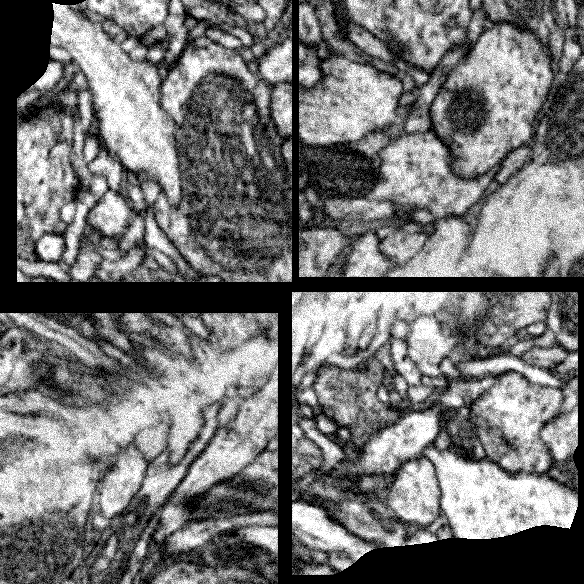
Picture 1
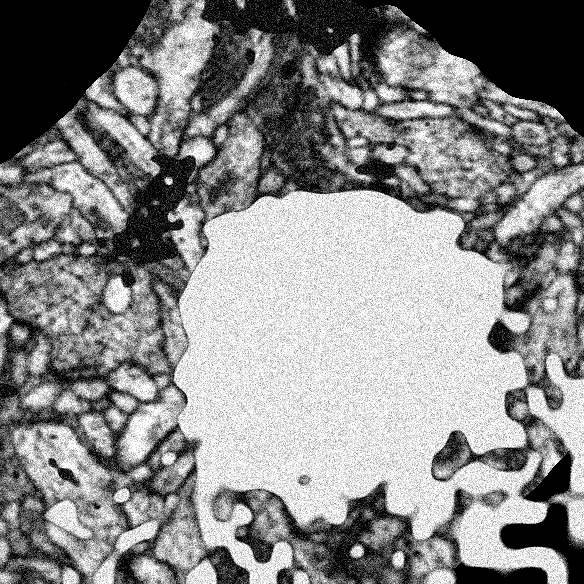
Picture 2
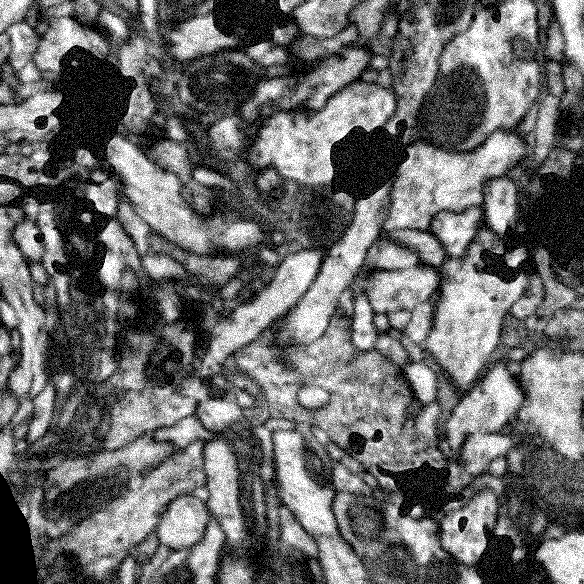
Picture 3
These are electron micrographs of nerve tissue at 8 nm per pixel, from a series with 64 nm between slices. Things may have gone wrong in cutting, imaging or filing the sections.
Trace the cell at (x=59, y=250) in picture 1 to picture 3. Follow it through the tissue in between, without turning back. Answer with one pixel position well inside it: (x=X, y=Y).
(x=28, y=236)

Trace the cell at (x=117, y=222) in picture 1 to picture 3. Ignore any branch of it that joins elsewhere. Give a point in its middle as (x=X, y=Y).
(x=102, y=199)

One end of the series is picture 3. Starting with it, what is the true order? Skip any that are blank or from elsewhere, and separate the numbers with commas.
3, 2, 1

